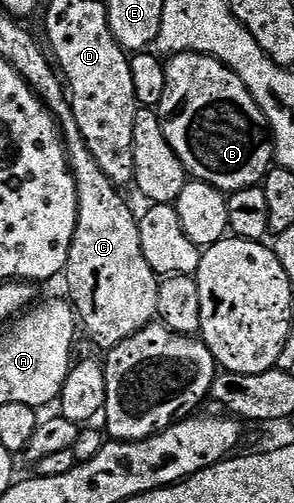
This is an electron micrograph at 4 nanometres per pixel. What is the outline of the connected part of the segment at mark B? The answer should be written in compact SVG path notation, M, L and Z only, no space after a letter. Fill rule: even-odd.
M176 52L165 61L165 66L164 98L160 98L156 111L164 138L168 138L168 146L176 150L187 173L193 179L219 188L223 194L259 187L275 163L274 135L265 116L259 113L248 86L244 86L244 82L240 82L238 75L228 66L199 52Z

